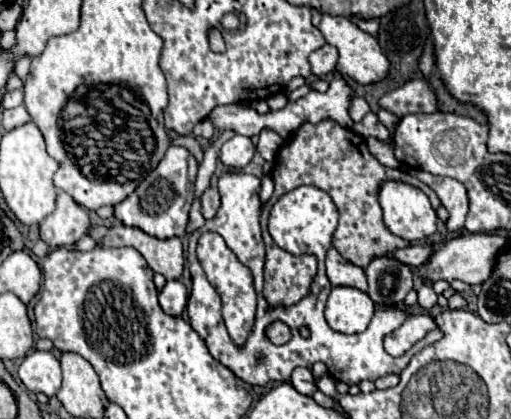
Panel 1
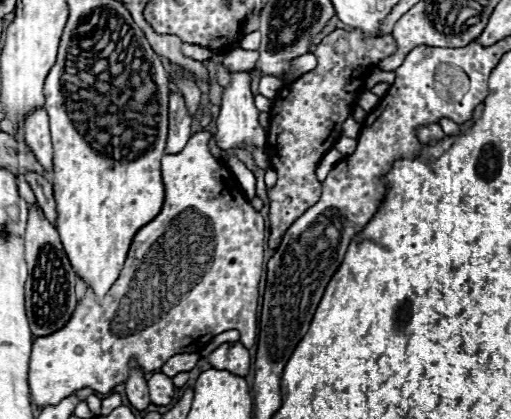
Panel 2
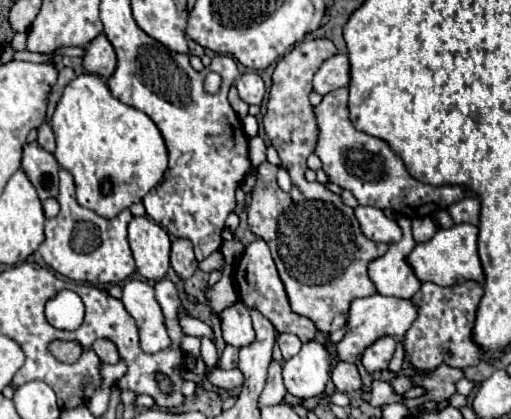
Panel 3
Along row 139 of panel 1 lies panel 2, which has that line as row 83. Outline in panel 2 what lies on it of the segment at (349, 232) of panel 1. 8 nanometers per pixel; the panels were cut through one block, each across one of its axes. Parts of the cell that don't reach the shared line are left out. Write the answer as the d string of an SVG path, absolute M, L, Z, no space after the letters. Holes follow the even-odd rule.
M334 30L332 34L328 34L318 46L314 46L314 56L318 58L318 66L306 74L302 74L298 80L294 80L292 84L286 84L280 94L274 100L274 106L270 110L270 128L268 128L268 140L266 140L266 152L268 152L268 160L270 160L270 168L274 168L278 172L278 182L274 188L268 190L268 200L270 200L270 238L268 238L268 248L274 250L278 248L282 236L286 234L286 230L290 228L290 224L310 206L314 206L320 200L322 194L322 184L316 178L316 166L320 162L320 158L338 142L338 138L342 136L342 124L348 118L348 114L352 112L352 106L356 102L356 98L362 92L362 86L366 82L368 72L386 56L390 56L392 52L396 52L396 42L392 36L384 36L384 38L364 38L362 32L358 30ZM338 38L346 38L350 42L350 52L346 54L336 54L334 52L334 42Z

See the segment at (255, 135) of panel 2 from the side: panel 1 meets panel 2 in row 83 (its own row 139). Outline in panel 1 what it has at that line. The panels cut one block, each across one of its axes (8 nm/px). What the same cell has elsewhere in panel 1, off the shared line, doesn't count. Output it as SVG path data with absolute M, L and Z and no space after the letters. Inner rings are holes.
M236 134L234 138L230 138L222 150L220 150L220 160L226 168L234 168L234 170L242 170L256 154L254 144L250 142L250 138Z

